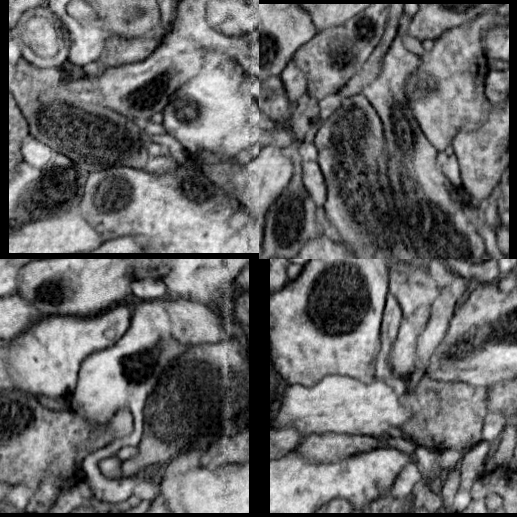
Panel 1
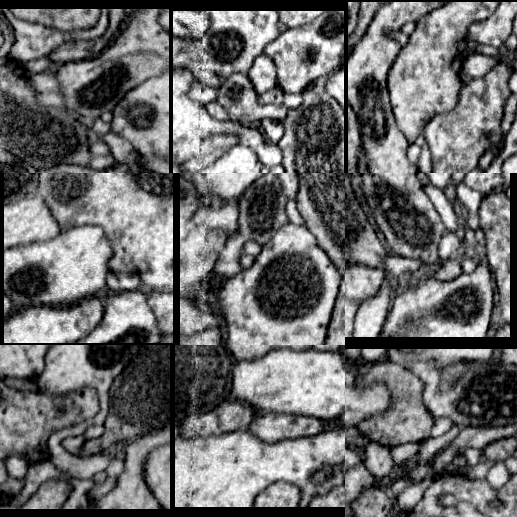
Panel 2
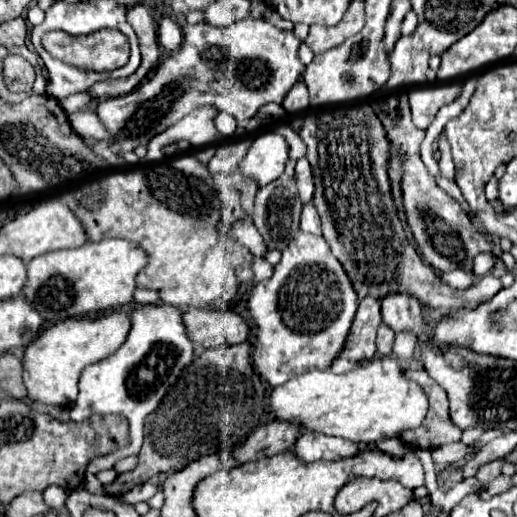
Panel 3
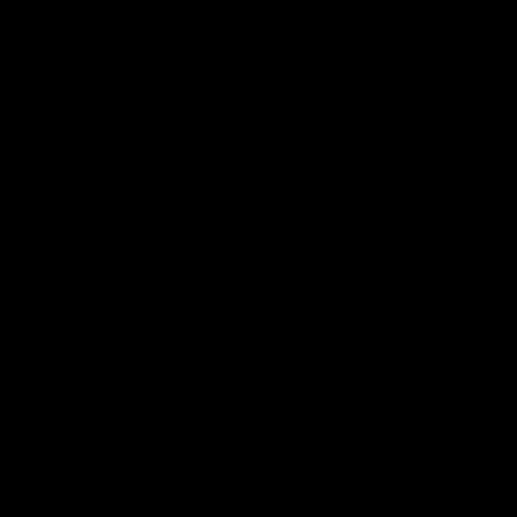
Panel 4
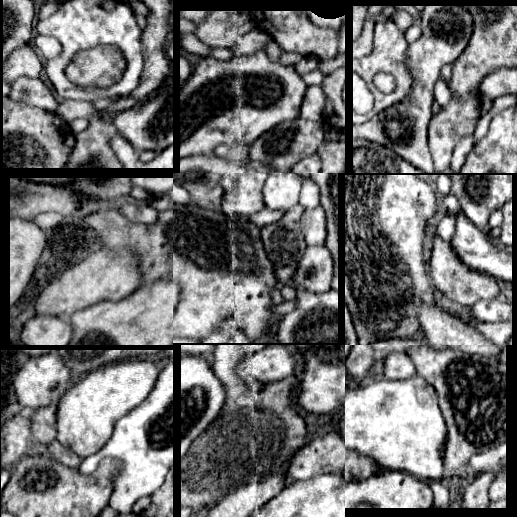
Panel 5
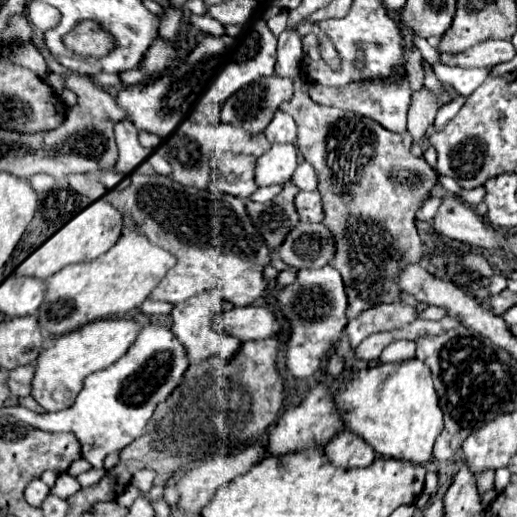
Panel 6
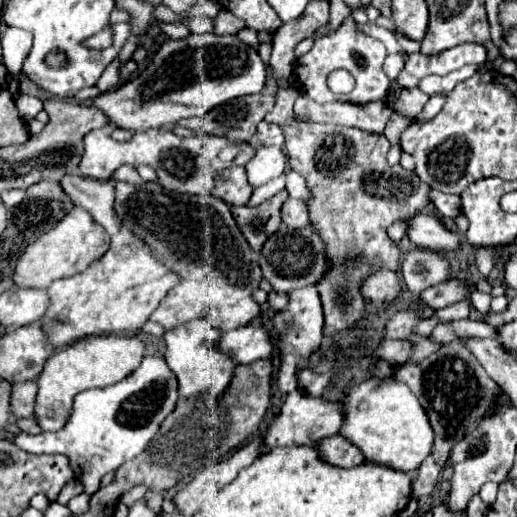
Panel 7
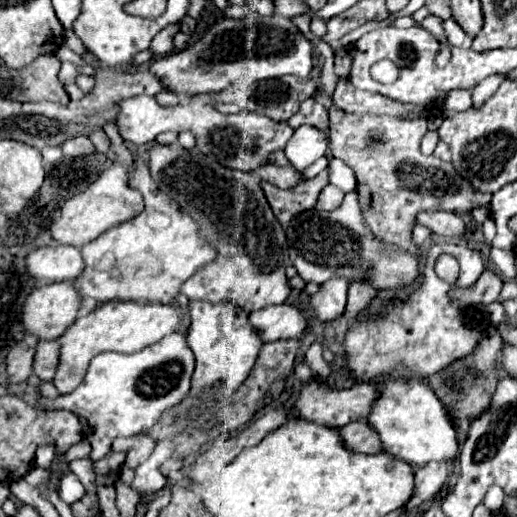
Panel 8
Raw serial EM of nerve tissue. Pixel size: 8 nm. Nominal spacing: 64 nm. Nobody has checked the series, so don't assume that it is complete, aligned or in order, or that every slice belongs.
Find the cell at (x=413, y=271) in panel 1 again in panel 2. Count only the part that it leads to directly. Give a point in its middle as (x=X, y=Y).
(x=362, y=284)

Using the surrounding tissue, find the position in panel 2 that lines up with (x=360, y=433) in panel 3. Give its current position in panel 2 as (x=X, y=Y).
(x=329, y=411)

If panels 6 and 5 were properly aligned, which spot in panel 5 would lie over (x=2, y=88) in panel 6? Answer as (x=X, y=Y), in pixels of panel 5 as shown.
(x=9, y=125)

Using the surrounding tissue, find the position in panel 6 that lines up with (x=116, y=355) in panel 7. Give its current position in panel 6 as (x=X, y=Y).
(x=120, y=336)

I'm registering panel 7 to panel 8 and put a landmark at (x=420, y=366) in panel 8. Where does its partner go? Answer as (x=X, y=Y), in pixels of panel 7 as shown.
(x=402, y=371)

